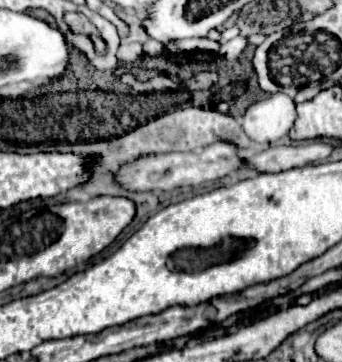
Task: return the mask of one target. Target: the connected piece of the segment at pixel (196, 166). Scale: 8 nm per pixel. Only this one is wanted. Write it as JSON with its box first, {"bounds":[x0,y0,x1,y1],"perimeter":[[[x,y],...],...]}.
{"bounds":[116,142,244,192],"perimeter":[[[216,142],[202,152],[170,152],[170,154],[144,154],[132,164],[120,166],[116,174],[116,184],[130,192],[170,192],[182,186],[198,186],[208,180],[226,176],[228,172],[240,168],[244,162],[236,154],[236,146],[226,142]]]}

